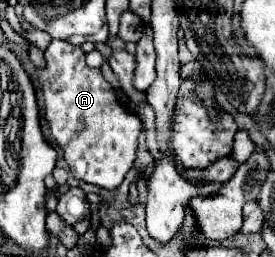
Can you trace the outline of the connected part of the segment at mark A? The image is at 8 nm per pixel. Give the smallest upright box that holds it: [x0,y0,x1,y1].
[40,39,142,189]

